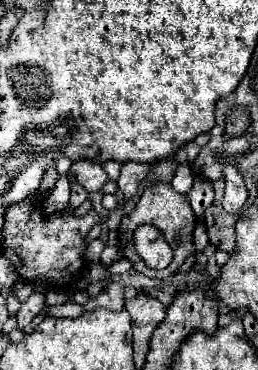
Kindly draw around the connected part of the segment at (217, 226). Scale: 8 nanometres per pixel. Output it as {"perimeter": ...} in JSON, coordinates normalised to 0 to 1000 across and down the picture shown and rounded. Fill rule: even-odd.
{"perimeter":[[[864,481],[826,492],[833,546],[795,568],[795,600],[802,600],[802,627],[810,627],[818,659],[833,670],[895,686],[911,676],[911,600],[919,600],[919,584],[880,578],[857,557],[868,503]]]}

